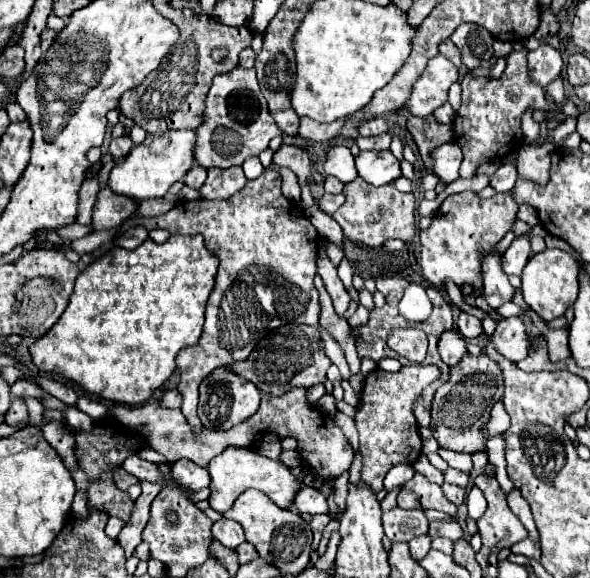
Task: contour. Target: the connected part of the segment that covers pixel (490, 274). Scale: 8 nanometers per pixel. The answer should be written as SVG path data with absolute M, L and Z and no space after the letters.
M488 253L482 261L484 271L484 299L492 309L498 309L502 303L510 301L514 295L514 287L508 281L500 267L502 253Z

